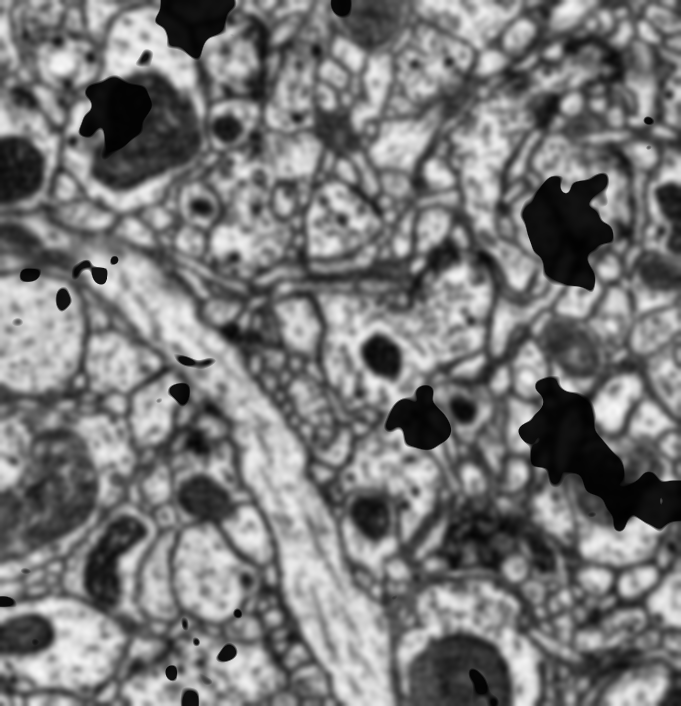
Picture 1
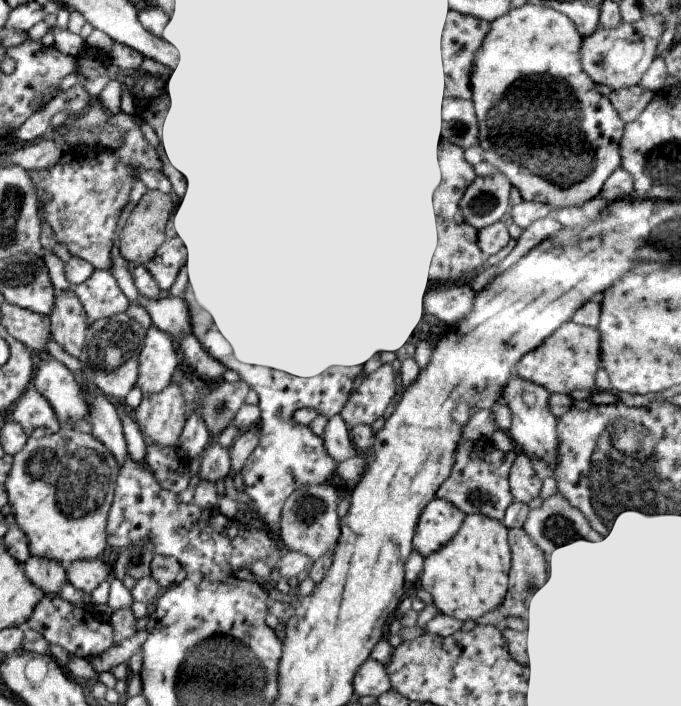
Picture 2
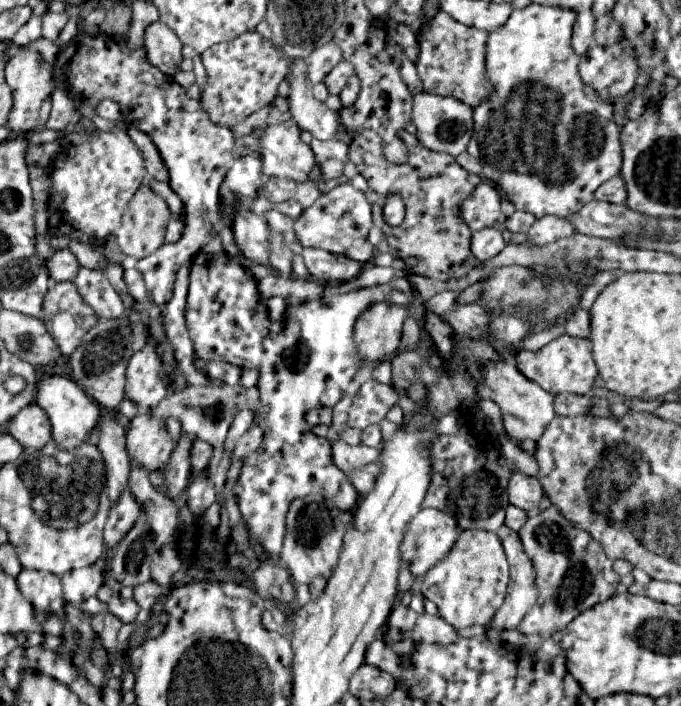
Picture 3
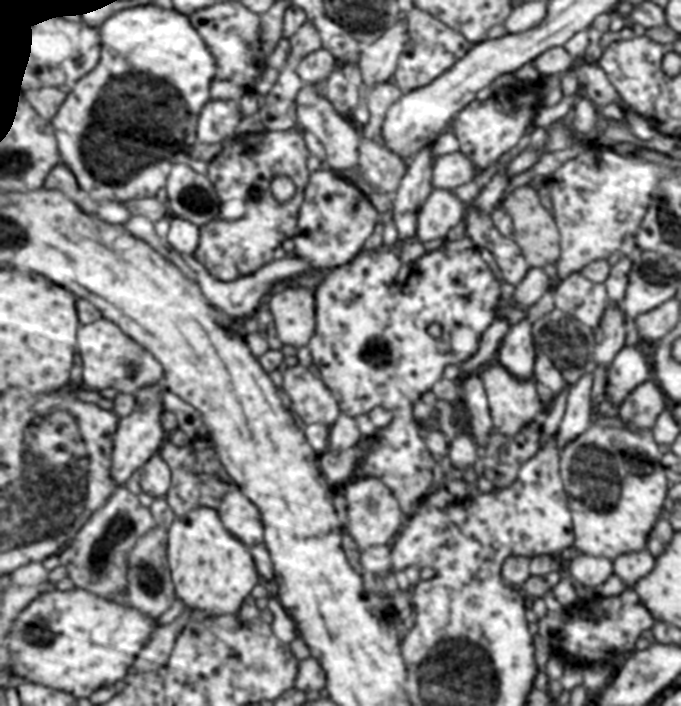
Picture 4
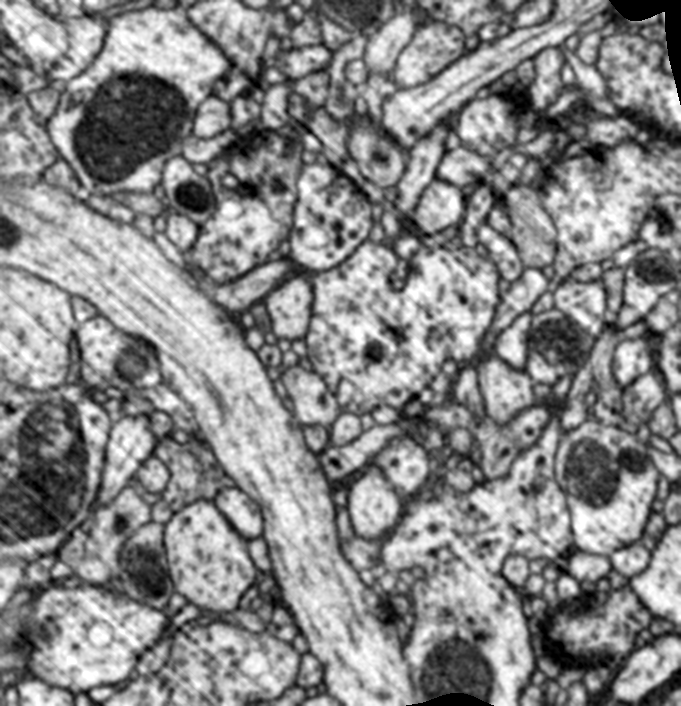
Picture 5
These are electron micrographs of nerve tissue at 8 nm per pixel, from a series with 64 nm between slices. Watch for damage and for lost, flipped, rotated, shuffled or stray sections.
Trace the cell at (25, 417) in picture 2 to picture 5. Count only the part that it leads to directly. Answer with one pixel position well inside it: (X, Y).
(645, 395)

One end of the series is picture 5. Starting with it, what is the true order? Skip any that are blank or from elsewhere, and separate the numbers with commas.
5, 4, 2, 1, 3

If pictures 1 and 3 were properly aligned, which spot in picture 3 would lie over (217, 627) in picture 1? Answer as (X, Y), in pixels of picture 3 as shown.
(463, 627)

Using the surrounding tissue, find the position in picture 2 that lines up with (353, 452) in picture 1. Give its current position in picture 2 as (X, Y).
(327, 452)

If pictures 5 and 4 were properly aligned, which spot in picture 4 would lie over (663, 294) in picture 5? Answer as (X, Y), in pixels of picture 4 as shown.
(663, 294)

